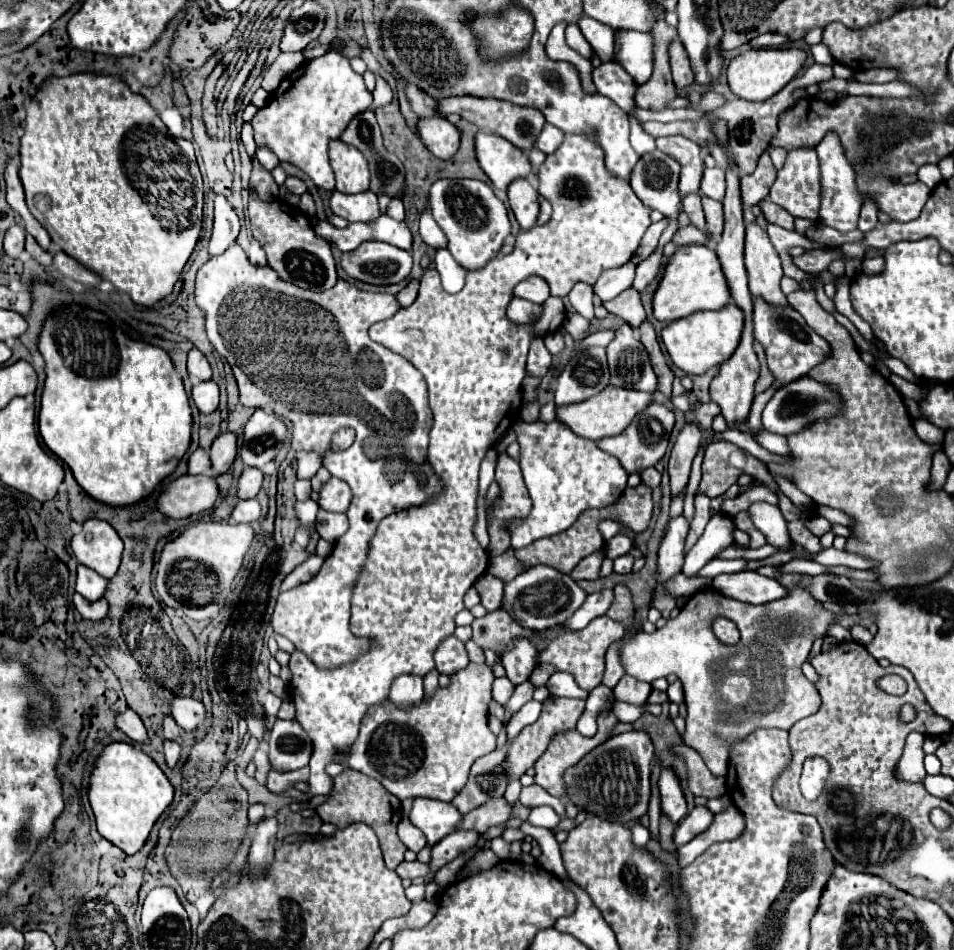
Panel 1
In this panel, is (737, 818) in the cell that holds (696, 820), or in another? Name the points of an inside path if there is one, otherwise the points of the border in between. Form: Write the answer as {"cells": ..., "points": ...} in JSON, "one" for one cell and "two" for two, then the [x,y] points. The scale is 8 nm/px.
{"cells":"two","points":[[676,847],[687,844],[698,834],[704,832],[704,830],[708,830],[713,824],[715,815]]}

